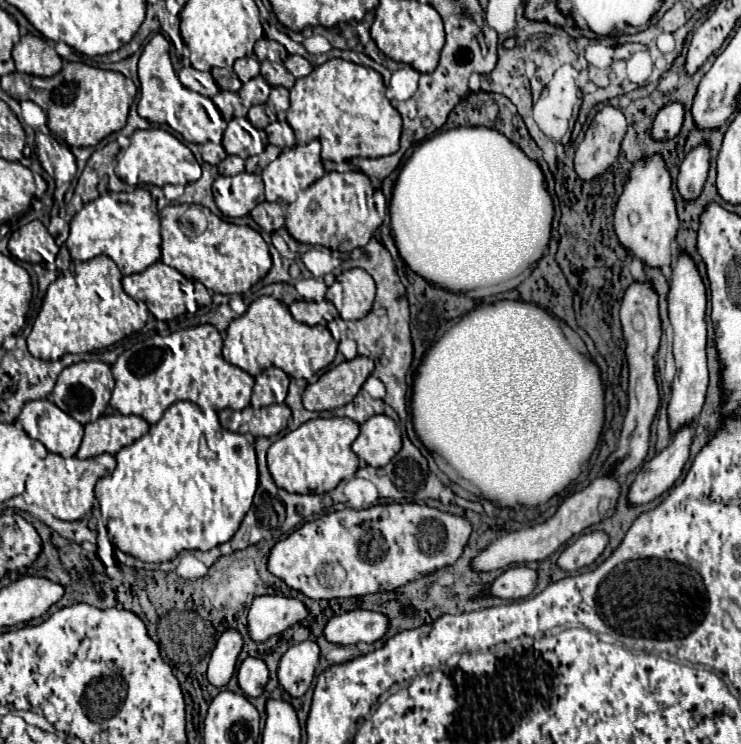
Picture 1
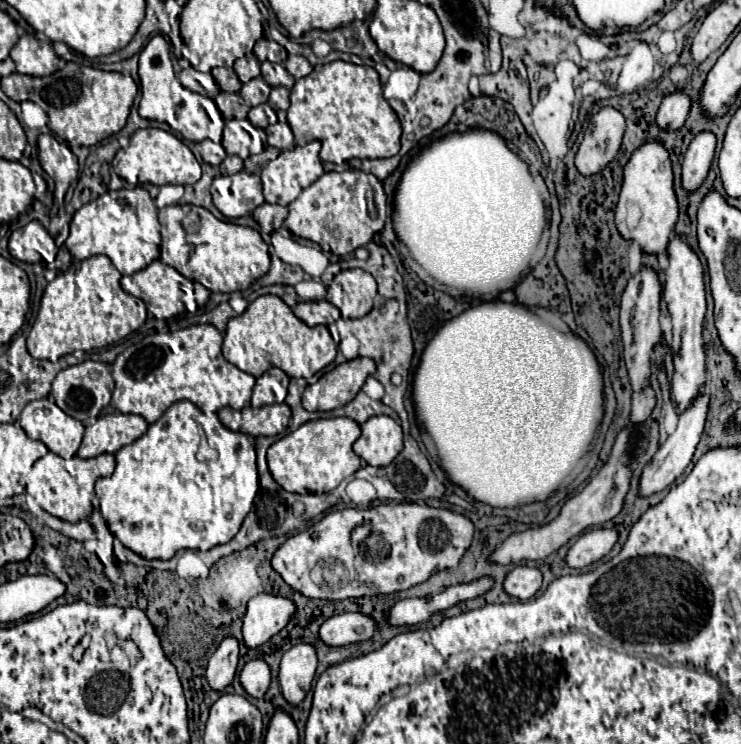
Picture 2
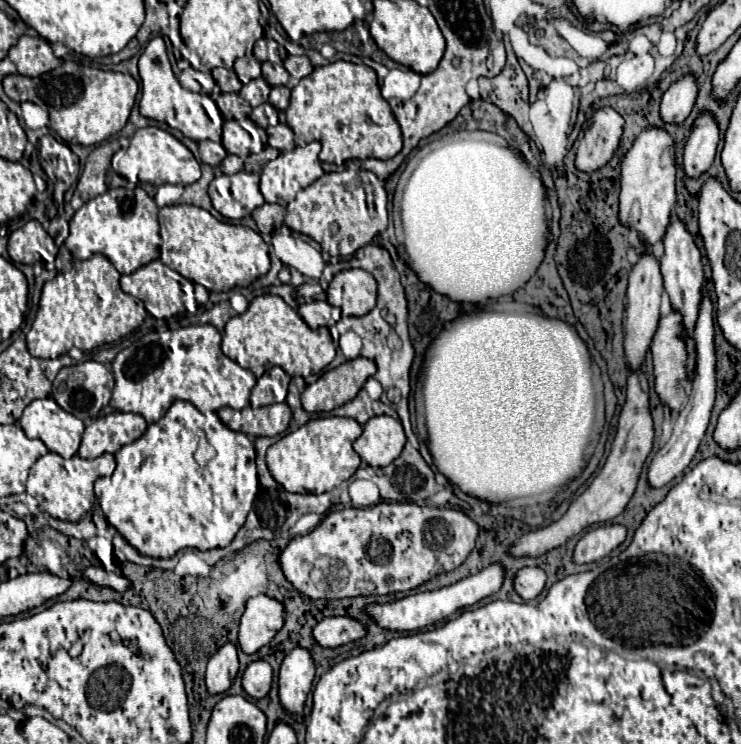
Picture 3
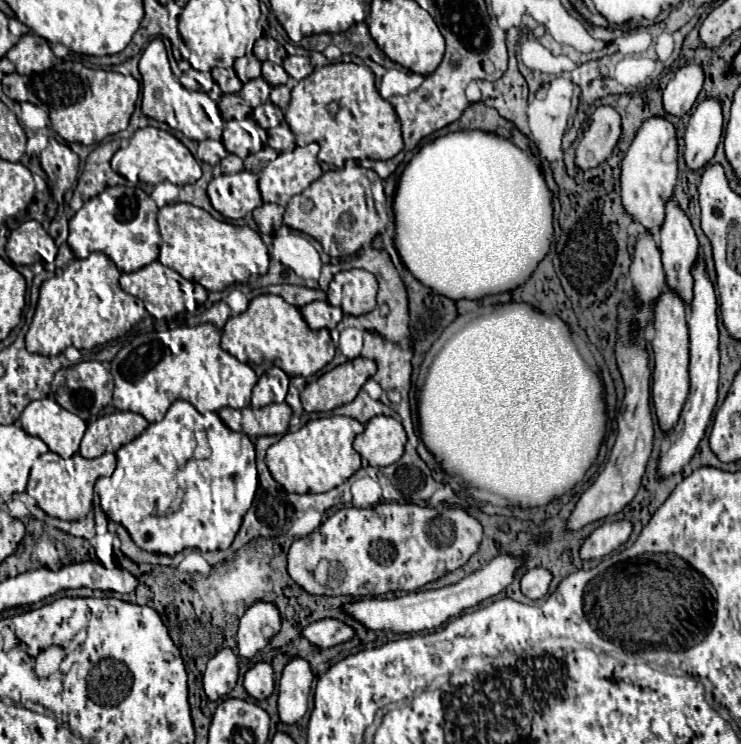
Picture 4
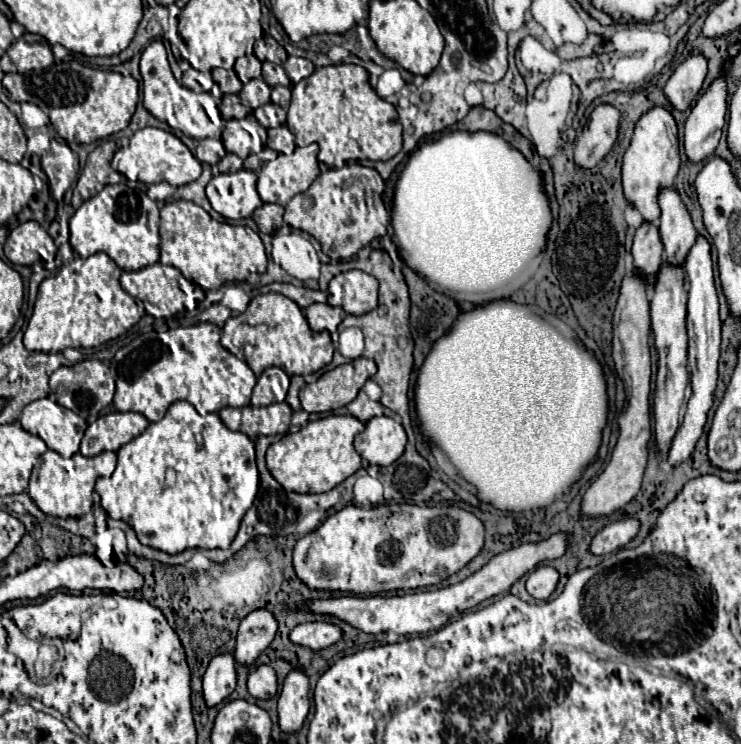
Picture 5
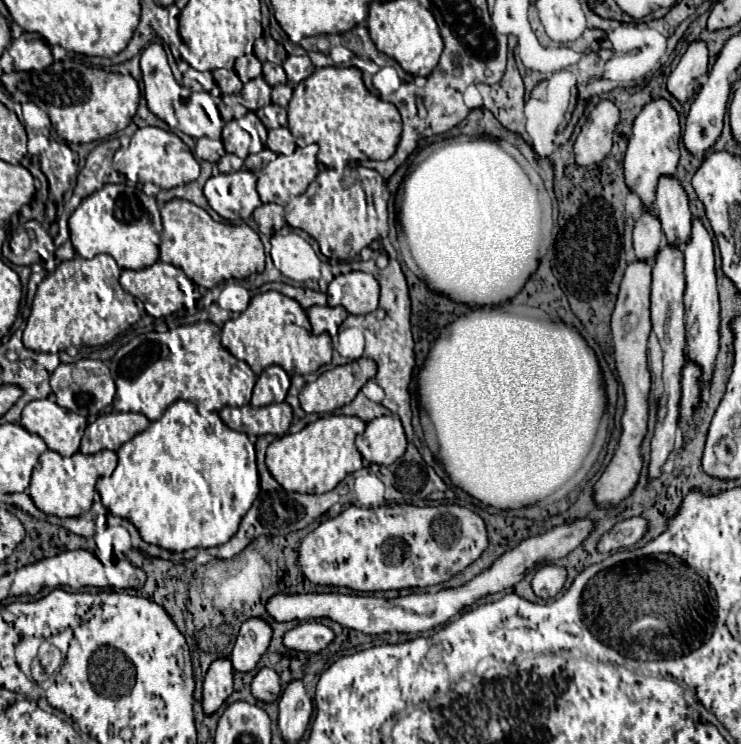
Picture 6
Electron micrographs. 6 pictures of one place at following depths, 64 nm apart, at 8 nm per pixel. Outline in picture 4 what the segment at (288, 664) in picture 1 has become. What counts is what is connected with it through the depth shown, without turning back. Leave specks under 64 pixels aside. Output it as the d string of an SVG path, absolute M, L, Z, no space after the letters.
M294 656L282 672L280 678L280 694L278 694L278 712L282 722L294 724L308 710L308 694L312 686L314 674L302 656Z

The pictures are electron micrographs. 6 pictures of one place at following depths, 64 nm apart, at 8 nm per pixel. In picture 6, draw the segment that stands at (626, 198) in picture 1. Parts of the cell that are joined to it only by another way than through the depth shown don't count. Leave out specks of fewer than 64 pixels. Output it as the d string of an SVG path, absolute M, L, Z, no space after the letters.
M652 100L642 108L642 112L634 120L632 136L628 142L628 150L624 156L624 180L626 186L636 192L642 200L642 206L648 212L654 212L654 200L656 200L656 184L660 176L674 176L676 166L680 160L680 124L678 114L666 100Z

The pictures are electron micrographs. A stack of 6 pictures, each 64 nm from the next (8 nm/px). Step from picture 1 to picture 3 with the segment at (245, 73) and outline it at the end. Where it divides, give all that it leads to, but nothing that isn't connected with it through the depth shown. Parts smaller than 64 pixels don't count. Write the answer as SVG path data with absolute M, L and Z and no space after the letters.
M244 56L236 59L234 70L243 84L247 84L250 80L258 78L262 74L261 63L254 57L247 58Z

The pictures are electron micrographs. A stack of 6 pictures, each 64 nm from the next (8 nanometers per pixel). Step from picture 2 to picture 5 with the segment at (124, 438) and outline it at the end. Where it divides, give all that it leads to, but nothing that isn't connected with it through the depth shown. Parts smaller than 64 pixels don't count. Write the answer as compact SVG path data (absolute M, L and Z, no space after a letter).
M112 412L92 422L80 444L82 456L98 456L100 452L116 452L122 444L140 436L150 422L138 412Z

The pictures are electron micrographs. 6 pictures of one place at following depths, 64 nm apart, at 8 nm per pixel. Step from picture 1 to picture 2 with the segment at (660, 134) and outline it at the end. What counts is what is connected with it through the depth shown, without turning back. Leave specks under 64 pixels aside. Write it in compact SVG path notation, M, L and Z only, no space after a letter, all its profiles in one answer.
M680 90L676 94L666 96L656 116L660 130L674 130L674 132L680 130L682 124L686 122L688 110L690 110L690 98L686 92Z

